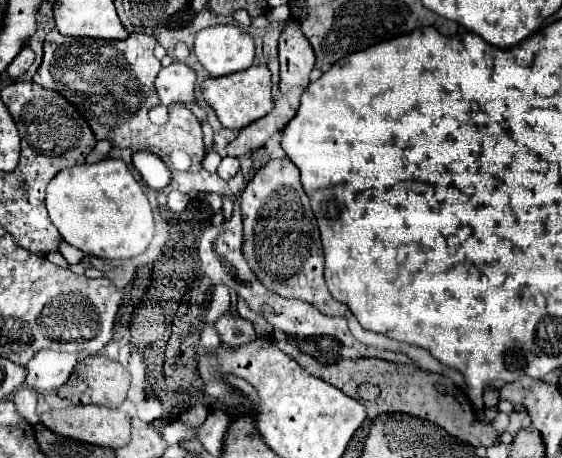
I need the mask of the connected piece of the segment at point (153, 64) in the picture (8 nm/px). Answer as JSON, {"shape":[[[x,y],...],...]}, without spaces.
{"shape":[[[55,28],[47,34],[43,44],[43,62],[39,70],[35,72],[33,80],[41,84],[43,88],[55,90],[63,94],[71,104],[77,106],[77,110],[87,116],[87,122],[91,130],[95,132],[97,140],[111,140],[117,148],[149,148],[161,154],[171,154],[173,150],[183,150],[191,156],[193,164],[201,164],[205,150],[203,150],[203,136],[201,136],[201,124],[195,120],[195,116],[179,104],[171,104],[171,118],[167,124],[157,126],[149,120],[149,110],[159,106],[159,98],[155,92],[155,78],[161,70],[159,60],[153,56],[155,38],[147,34],[131,32],[125,40],[95,40],[95,38],[71,38],[61,36]]]}

